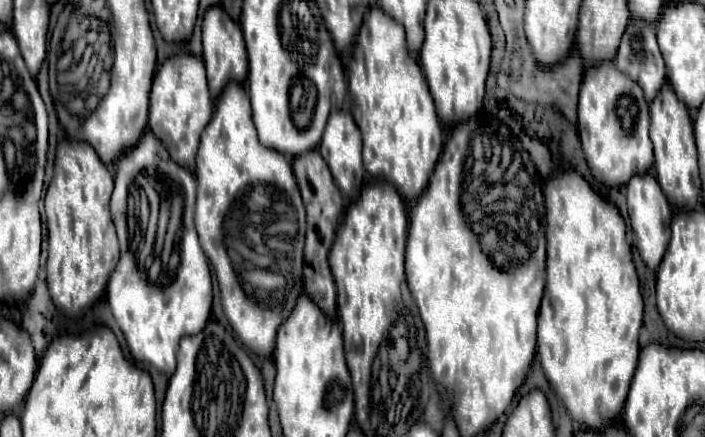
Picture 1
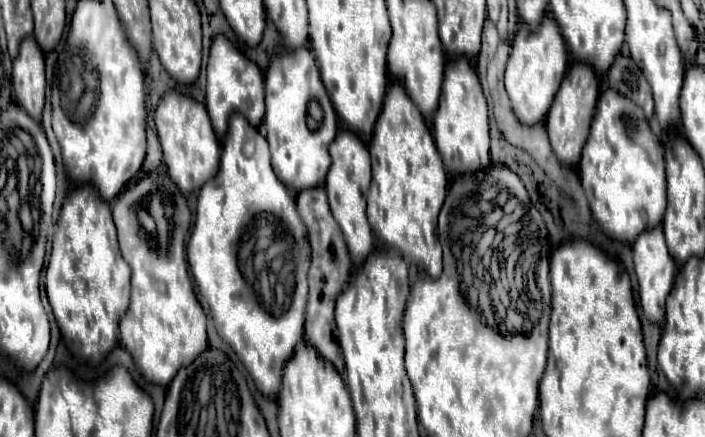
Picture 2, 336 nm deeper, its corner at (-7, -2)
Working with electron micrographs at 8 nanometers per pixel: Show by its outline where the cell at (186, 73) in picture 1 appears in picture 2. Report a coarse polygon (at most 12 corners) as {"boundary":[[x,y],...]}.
{"boundary":[[171,89],[153,111],[163,161],[183,195],[217,173],[205,105]]}

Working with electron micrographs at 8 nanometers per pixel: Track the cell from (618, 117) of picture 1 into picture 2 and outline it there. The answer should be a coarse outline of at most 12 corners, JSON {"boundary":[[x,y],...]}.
{"boundary":[[599,95],[577,169],[593,217],[633,243],[665,211],[643,109]]}

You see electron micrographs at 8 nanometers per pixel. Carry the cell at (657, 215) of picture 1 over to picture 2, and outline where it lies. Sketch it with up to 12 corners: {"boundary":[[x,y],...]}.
{"boundary":[[661,227],[633,243],[641,307],[665,319],[677,265]]}

